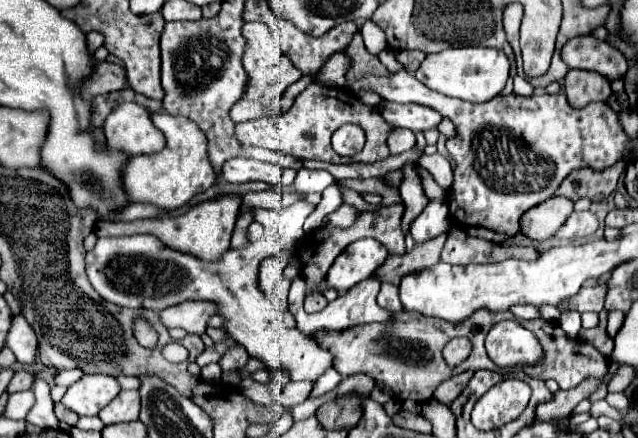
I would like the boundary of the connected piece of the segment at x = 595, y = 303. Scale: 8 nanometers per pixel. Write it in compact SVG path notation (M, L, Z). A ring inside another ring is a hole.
M583 286L583 290L579 290L575 296L563 300L557 310L563 312L587 312L587 310L603 310L603 286L591 288L591 286Z

